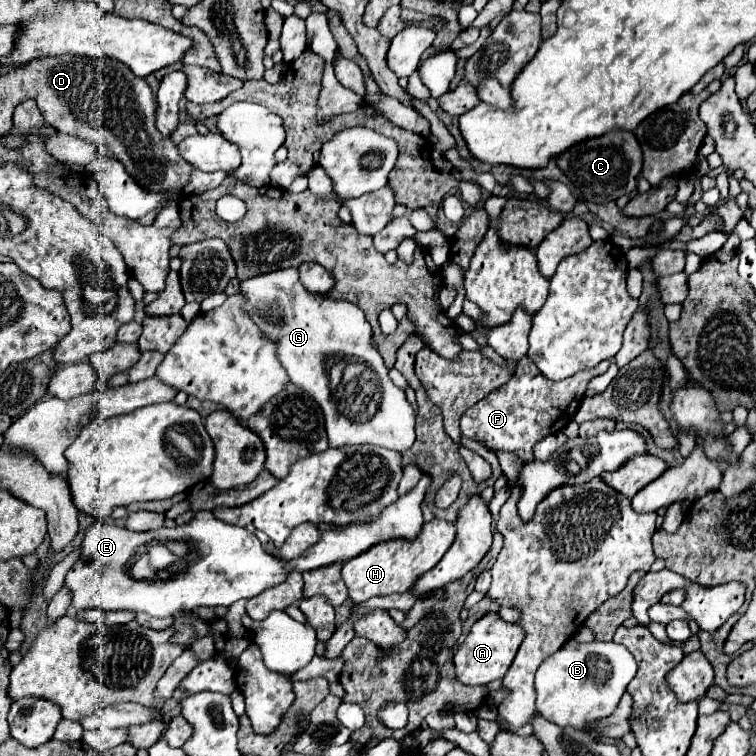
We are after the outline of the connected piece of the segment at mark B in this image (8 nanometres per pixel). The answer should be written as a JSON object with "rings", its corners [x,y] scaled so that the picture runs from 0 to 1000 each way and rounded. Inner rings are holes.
{"rings":[[[754,847],[743,860],[733,862],[709,889],[709,937],[712,942],[743,960],[770,966],[794,950],[802,950],[817,934],[828,907],[841,894],[839,868],[815,849],[762,849]],[[807,899],[807,905],[802,905]]]}

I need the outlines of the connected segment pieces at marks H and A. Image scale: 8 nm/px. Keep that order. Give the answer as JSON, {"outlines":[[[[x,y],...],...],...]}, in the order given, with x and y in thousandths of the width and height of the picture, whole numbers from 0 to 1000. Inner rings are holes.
{"outlines":[[[[574,685],[571,690],[561,693],[558,706],[548,717],[511,717],[505,722],[495,722],[495,728],[484,728],[484,733],[476,733],[474,738],[466,738],[452,749],[452,767],[458,770],[463,794],[476,799],[495,788],[540,783],[558,759],[563,759],[582,743],[582,738],[601,717],[601,709],[603,698],[598,690]]],[[[646,812],[635,817],[624,833],[619,836],[616,847],[601,865],[601,881],[603,881],[603,899],[619,907],[646,905],[648,899],[664,899],[669,886],[675,884],[688,852],[693,847],[690,831],[685,825],[672,825],[659,817],[659,812]]]]}

